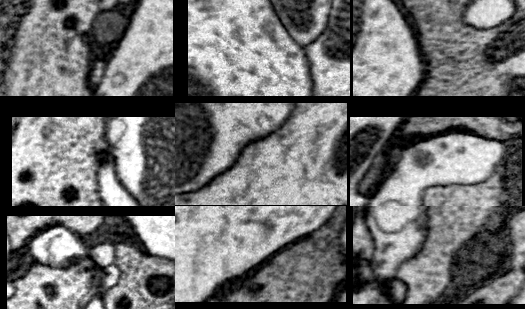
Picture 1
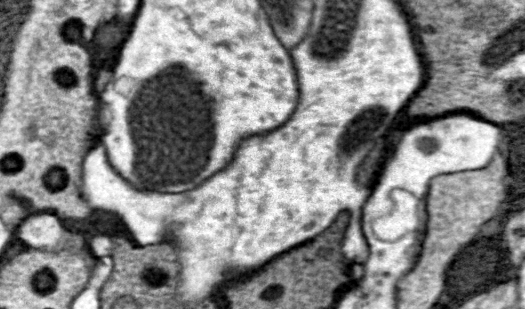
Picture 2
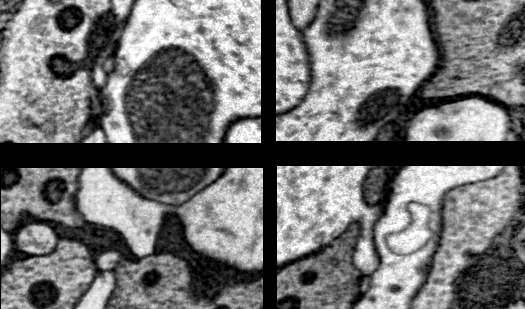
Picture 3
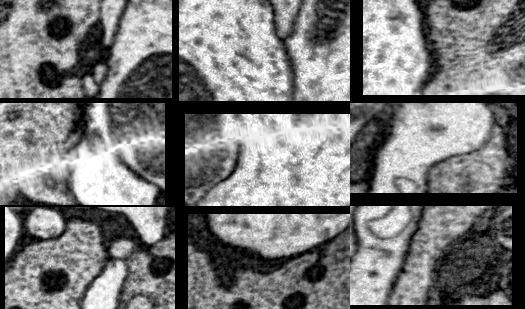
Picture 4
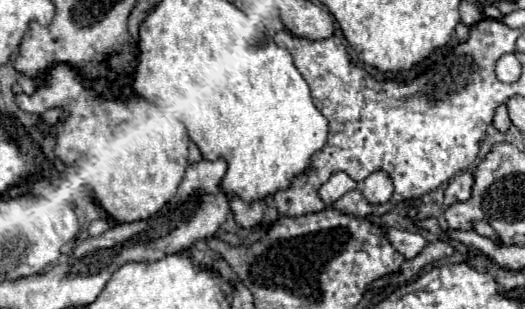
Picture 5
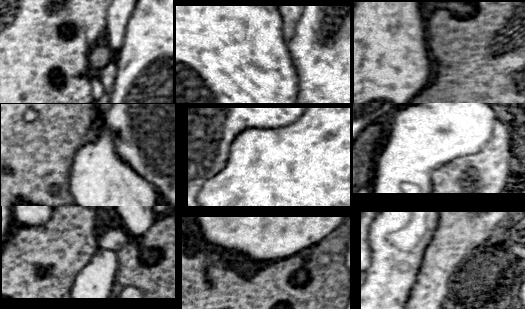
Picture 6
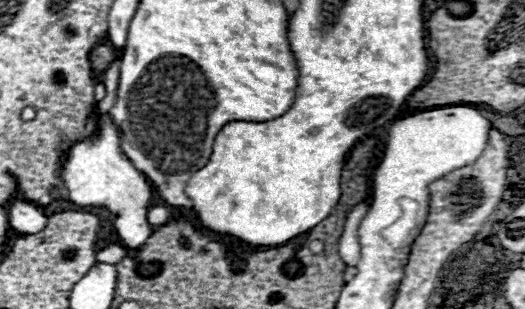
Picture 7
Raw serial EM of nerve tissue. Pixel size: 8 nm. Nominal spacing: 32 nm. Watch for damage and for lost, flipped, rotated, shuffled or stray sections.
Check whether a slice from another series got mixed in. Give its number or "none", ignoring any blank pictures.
5

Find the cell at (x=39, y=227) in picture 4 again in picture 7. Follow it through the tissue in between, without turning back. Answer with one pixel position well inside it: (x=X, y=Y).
(x=25, y=219)

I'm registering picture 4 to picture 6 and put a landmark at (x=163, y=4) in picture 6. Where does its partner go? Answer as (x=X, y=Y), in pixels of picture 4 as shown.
(x=155, y=1)

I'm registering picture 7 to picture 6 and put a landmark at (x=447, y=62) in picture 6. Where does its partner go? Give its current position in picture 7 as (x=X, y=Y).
(x=443, y=60)

